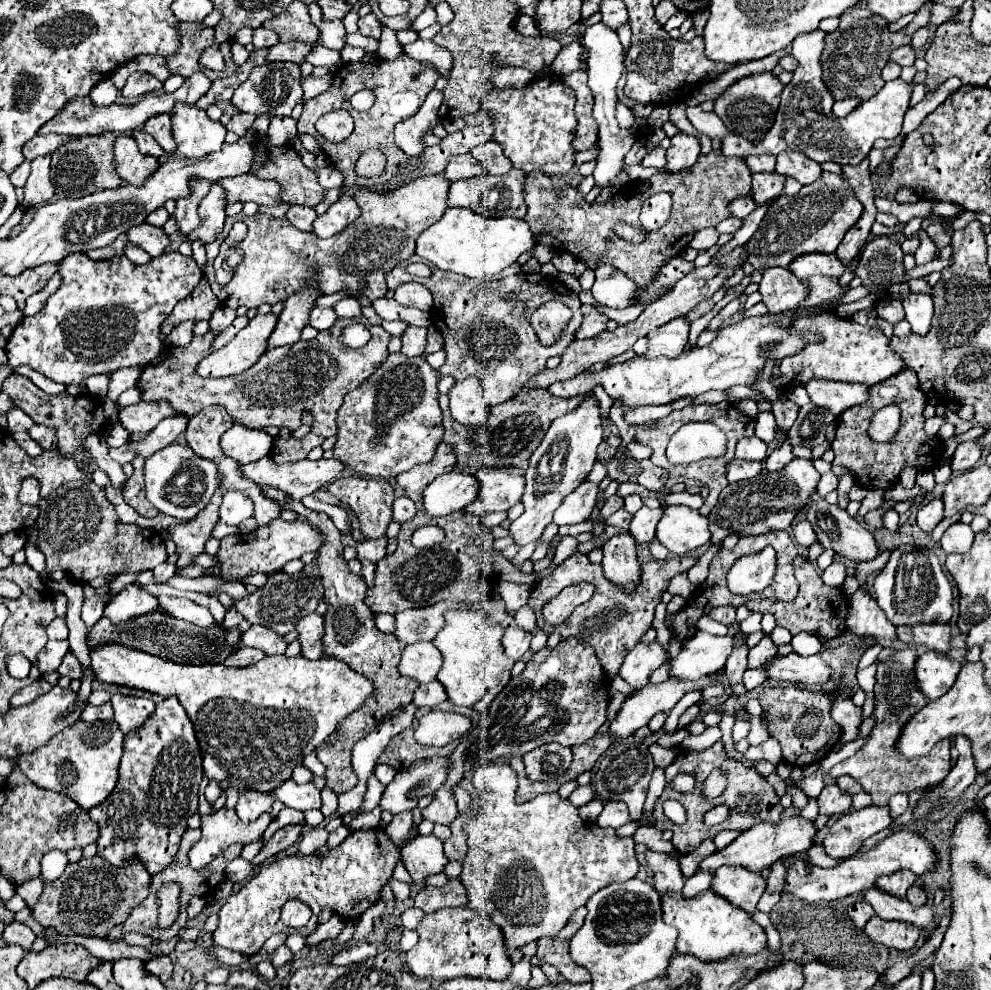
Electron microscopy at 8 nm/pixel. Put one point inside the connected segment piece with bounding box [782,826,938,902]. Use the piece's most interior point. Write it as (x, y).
(903, 850)

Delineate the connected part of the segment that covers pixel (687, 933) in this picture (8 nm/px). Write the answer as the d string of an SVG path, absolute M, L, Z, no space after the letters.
M680 892L662 894L662 920L678 928L678 954L692 954L700 960L718 960L732 954L754 954L766 946L766 934L748 912L732 906L716 892L700 892L694 898L682 898Z

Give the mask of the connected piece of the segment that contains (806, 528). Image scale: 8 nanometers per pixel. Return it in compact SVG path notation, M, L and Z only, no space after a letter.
M806 520L792 524L792 538L800 546L812 546L816 542L814 530L810 528L810 524L806 524Z

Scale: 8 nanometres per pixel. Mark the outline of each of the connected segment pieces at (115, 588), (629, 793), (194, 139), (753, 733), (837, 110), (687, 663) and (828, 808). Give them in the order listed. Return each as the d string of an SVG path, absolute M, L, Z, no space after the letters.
M138 572L120 574L112 584L110 584L110 596L114 598L126 584L132 584L136 582Z
M634 736L622 738L622 740L616 740L610 746L610 750L606 750L602 754L598 772L592 778L592 788L596 790L598 798L604 802L608 802L608 800L626 802L626 806L630 810L630 820L638 822L644 812L644 800L646 800L652 772L654 772L654 762L652 762L652 756L648 754L648 746L642 744L640 740L636 740Z
M178 104L172 116L172 132L178 152L186 158L200 158L216 152L226 136L226 128L220 122L212 122L204 110L188 104Z
M746 710L736 714L736 718L740 718L740 716L744 716L750 722L750 731L746 738L750 745L760 745L770 737L762 720L760 720L760 716L750 716Z
M848 97L844 100L836 101L832 107L832 113L836 118L844 117L857 108L861 103L862 101L855 97Z
M696 632L678 652L676 658L670 660L670 676L676 680L698 680L702 676L718 672L730 654L732 648L732 636L712 636L704 632Z
M830 784L824 786L822 794L818 796L818 806L820 806L820 814L828 814L828 816L846 814L852 808L852 796L842 792L836 784Z

